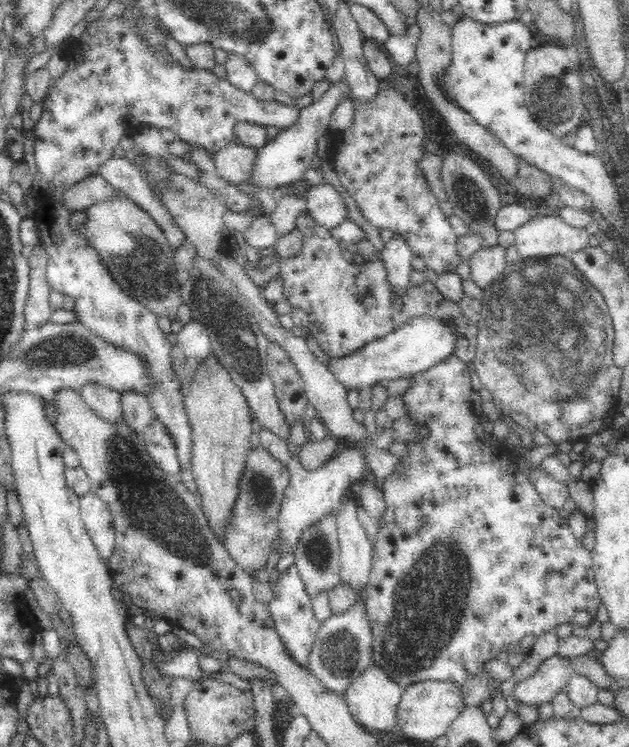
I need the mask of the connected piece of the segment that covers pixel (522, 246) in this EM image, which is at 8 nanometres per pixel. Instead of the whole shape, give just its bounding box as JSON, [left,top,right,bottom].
[514,215,590,259]

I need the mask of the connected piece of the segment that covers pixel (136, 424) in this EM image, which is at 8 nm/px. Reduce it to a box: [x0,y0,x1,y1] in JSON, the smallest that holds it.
[120,389,155,433]

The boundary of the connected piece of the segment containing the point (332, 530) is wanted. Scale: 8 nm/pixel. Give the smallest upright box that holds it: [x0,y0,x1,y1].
[293,517,341,601]

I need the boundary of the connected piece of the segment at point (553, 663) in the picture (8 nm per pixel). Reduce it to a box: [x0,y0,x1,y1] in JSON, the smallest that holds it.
[513,654,578,705]

